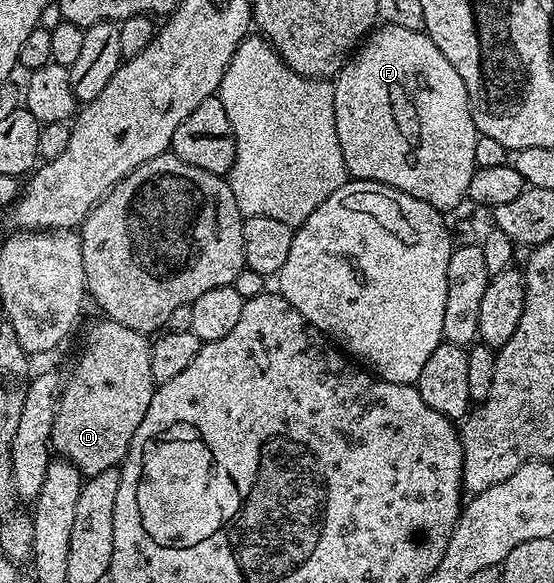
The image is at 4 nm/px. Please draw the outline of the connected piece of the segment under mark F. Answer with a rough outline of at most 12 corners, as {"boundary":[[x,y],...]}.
{"boundary":[[376,26],[334,76],[348,176],[444,213],[480,134],[427,34]]}

